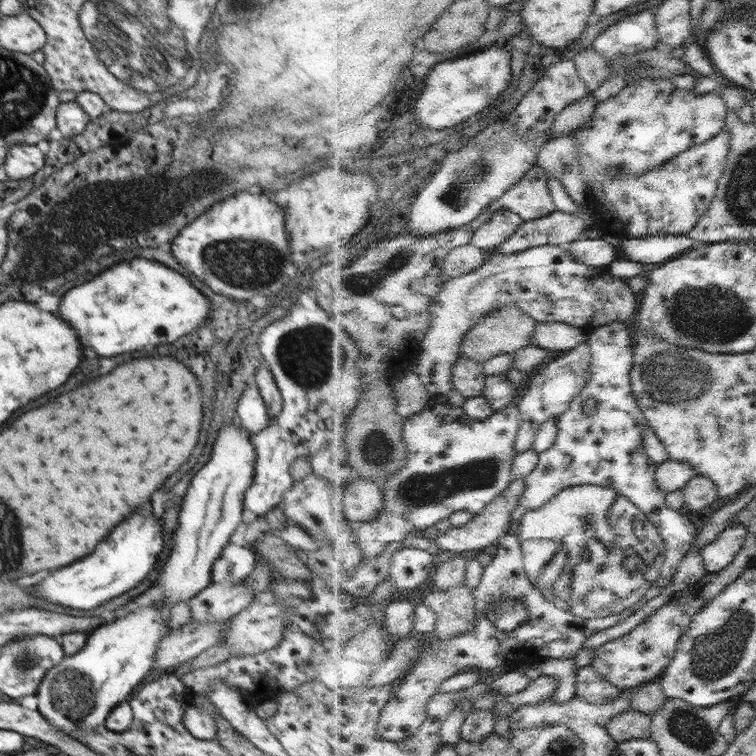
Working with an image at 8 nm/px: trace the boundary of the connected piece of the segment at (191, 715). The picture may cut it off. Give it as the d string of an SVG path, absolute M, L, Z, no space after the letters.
M210 701L202 707L190 705L184 713L183 723L194 738L202 741L214 739L217 734L214 717L217 714L217 708Z

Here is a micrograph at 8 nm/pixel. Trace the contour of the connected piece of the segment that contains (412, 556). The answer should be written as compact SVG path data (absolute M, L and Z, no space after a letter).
M405 546L393 555L389 576L398 590L416 590L433 574L432 568L432 550Z

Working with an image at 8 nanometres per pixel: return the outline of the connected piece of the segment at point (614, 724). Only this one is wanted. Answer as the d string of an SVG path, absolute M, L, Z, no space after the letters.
M632 709L611 720L608 724L608 730L620 744L636 738L652 738L653 722L653 715Z

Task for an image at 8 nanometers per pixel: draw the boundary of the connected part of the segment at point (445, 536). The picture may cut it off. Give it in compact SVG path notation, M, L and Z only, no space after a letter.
M514 478L511 487L503 492L494 503L487 506L487 510L482 514L475 515L475 520L463 527L450 527L445 533L438 531L427 531L435 538L436 547L441 551L450 551L451 553L463 554L467 551L479 551L484 548L497 544L503 536L509 535L512 528L513 512L518 508L520 501L524 498L523 494L527 491L527 478Z

